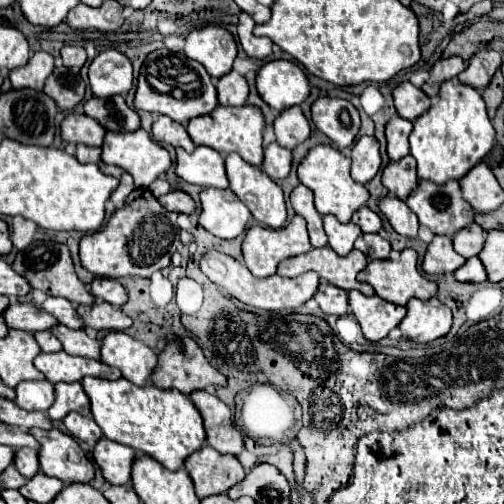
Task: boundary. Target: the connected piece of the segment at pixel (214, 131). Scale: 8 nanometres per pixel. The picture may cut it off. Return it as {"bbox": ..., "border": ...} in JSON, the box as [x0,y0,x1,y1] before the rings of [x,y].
{"bbox":[187,104,267,166],"border":[[[243,104],[243,106],[217,106],[211,114],[203,114],[197,116],[193,120],[189,120],[187,124],[187,132],[193,138],[193,142],[199,146],[209,146],[217,152],[237,152],[245,162],[253,164],[253,166],[261,166],[263,164],[263,132],[267,128],[265,116],[257,106],[251,104]]]}

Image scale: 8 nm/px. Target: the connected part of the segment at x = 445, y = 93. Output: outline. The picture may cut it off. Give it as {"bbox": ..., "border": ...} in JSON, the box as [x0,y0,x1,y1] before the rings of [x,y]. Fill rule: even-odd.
{"bbox":[409,80,495,184],"border":[[[457,80],[443,82],[437,104],[415,120],[409,142],[411,156],[417,160],[419,180],[429,180],[437,184],[445,184],[447,180],[461,180],[491,152],[495,144],[495,130],[487,116],[485,102],[479,90]]]}

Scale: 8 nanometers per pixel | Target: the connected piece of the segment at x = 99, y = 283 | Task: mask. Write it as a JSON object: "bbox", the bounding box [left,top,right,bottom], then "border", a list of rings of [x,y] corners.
{"bbox":[91,278,127,306],"border":[[[95,278],[91,282],[91,294],[97,300],[105,300],[113,306],[121,306],[127,300],[125,288],[117,280],[111,280],[111,278]]]}

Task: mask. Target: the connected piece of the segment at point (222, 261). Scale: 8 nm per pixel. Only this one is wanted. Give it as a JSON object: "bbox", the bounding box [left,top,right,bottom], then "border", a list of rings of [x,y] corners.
{"bbox":[201,250,319,310],"border":[[[211,250],[207,252],[207,256],[203,256],[201,260],[201,270],[219,286],[223,286],[227,290],[227,294],[231,294],[233,298],[263,308],[263,310],[283,310],[283,308],[299,308],[301,304],[305,304],[309,298],[313,298],[313,294],[317,292],[319,286],[319,276],[313,272],[305,272],[297,278],[283,278],[279,274],[275,276],[267,276],[267,278],[257,278],[253,276],[245,264],[237,262],[235,258]]]}

